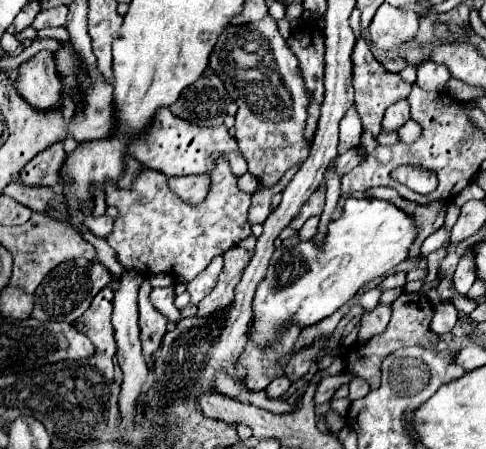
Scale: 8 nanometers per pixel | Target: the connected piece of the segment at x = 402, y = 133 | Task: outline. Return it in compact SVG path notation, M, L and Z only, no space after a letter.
M410 119L398 130L399 139L407 144L414 143L422 133L422 128L417 122Z

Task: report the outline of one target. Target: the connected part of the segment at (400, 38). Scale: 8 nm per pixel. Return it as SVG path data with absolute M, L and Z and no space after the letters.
M384 2L368 30L380 50L402 50L418 32L418 16Z

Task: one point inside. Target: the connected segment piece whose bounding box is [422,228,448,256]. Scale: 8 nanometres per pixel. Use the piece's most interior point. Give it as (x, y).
(434, 241)

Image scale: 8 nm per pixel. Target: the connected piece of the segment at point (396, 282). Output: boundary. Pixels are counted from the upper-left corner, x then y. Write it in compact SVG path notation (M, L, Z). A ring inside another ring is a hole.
M396 272L388 278L384 278L384 282L380 284L382 288L404 288L406 284L406 272Z

